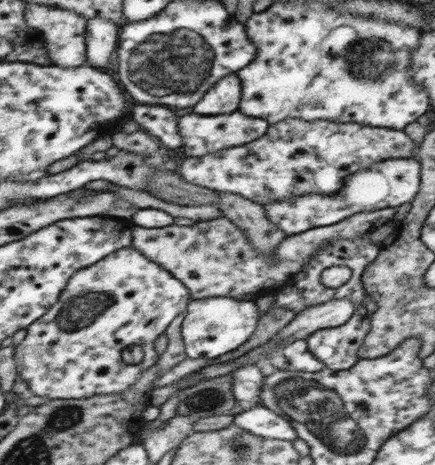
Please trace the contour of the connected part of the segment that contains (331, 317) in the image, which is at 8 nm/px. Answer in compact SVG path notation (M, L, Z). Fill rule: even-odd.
M333 299L314 305L296 315L295 319L283 327L274 337L280 341L279 347L266 352L266 357L281 353L285 346L303 340L318 329L334 328L347 322L356 311L356 305L349 299Z

